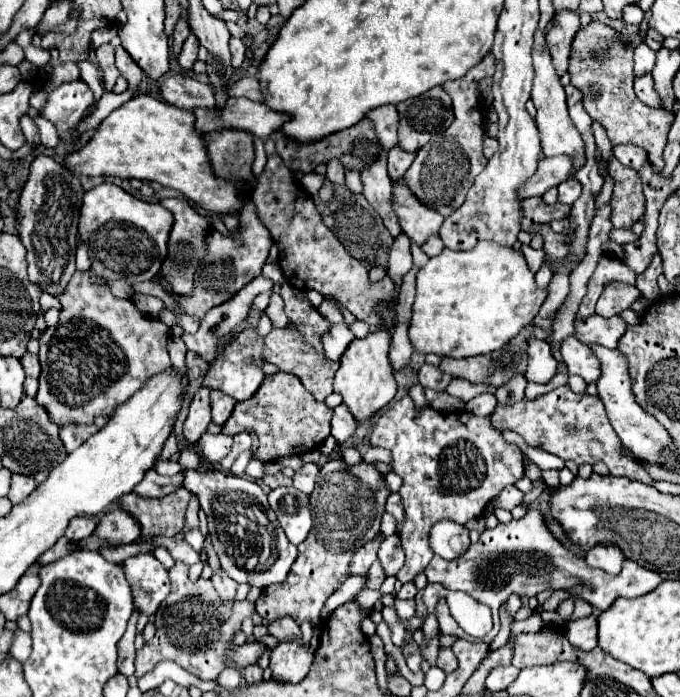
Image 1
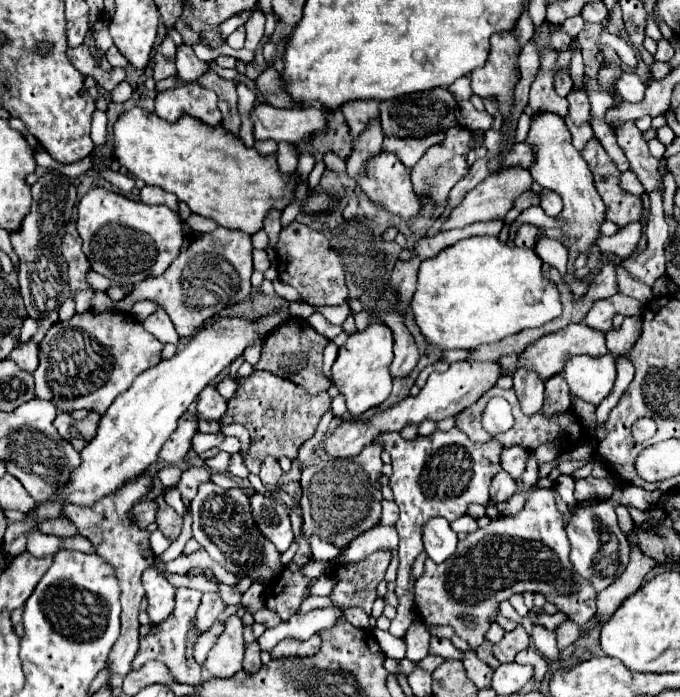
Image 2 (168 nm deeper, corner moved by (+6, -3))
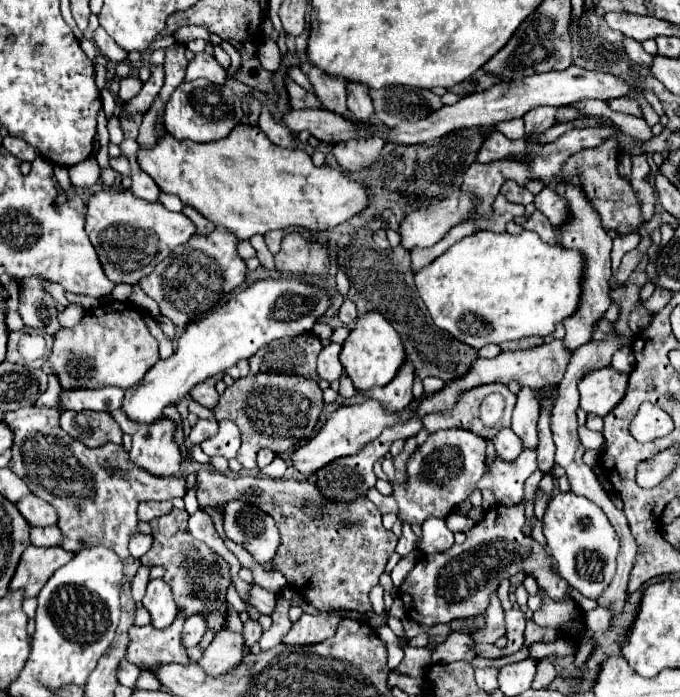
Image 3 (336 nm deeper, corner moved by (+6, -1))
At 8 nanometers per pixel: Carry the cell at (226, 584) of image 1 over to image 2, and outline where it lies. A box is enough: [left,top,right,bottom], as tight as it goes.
[194,594,226,634]

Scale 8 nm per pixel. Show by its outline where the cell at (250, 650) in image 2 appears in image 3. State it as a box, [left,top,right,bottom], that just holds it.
[242,620,262,648]

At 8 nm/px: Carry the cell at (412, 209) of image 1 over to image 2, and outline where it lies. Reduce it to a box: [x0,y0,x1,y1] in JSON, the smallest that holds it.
[356,150,422,220]

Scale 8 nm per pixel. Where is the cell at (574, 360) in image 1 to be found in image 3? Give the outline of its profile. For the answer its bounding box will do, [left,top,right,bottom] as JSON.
[578,368,628,416]

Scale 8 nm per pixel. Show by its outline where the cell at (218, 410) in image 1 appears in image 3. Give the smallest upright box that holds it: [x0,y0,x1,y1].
[190,378,218,408]

